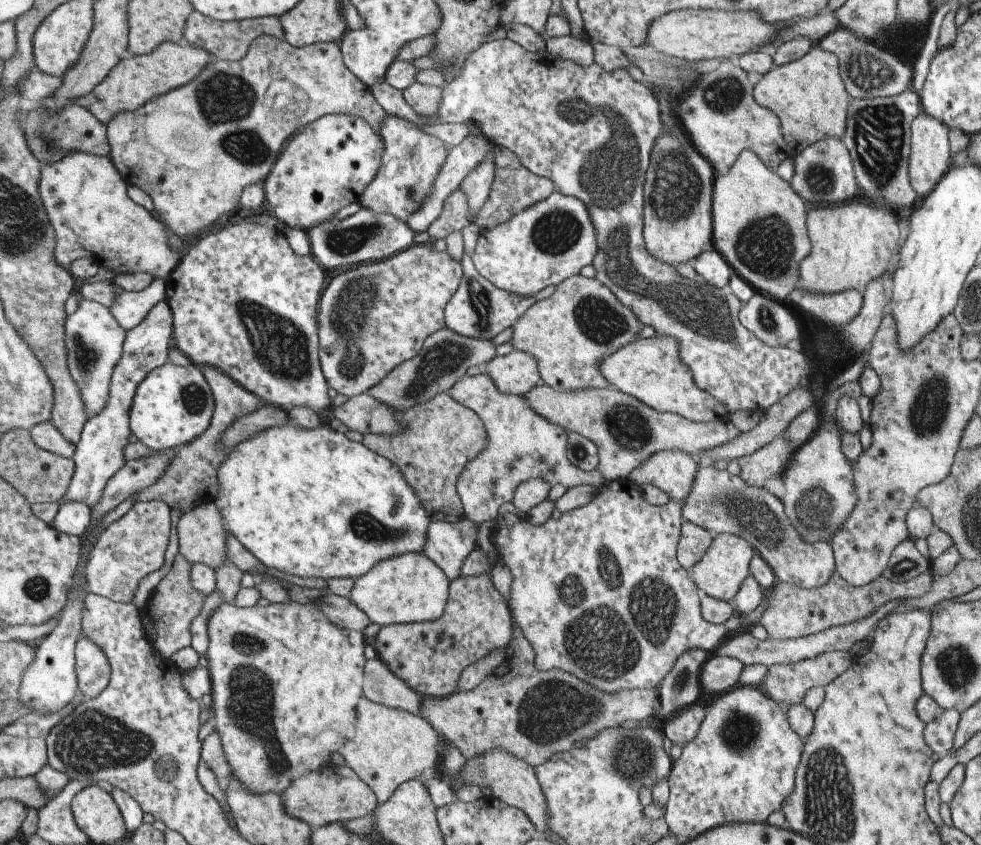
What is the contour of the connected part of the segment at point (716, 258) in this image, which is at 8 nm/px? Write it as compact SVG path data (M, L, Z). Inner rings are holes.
M710 246L698 254L691 265L697 279L718 289L728 284L729 277L733 273L731 266Z

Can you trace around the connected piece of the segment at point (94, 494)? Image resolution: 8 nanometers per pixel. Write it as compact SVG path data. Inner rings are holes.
M165 298L158 301L140 323L137 323L132 329L126 331L122 344L121 358L117 361L117 364L112 370L108 386L108 399L106 400L105 406L101 409L101 412L98 412L91 418L87 418L82 426L80 438L75 445L72 456L74 460L74 473L64 497L61 501L57 502L58 505L63 501L73 501L86 504L91 510L94 504L99 500L101 491L107 480L126 463L122 455L122 450L123 447L129 443L127 437L132 433L129 428L128 416L134 392L136 391L137 385L147 376L148 372L151 372L154 368L167 362L168 350L172 346L171 338L172 316Z

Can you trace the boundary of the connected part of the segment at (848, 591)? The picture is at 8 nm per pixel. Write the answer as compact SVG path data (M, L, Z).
M835 570L827 582L814 589L802 589L795 585L777 582L770 591L765 593L769 598L768 605L759 618L758 624L765 628L768 638L800 639L834 626L861 620L890 601L903 601L923 596L931 588L932 577L933 574L929 570L902 583L894 583L879 576L869 584L854 587L847 584Z

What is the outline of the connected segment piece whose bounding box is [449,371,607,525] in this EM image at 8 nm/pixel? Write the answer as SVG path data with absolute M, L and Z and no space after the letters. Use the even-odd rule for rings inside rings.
M481 371L473 376L461 375L449 389L449 396L469 410L476 412L485 429L486 448L465 464L455 483L464 516L476 525L496 520L499 507L502 504L511 502L516 488L521 483L531 479L542 479L543 482L551 486L561 484L566 489L585 485L597 489L597 487L607 483L595 469L591 472L585 472L574 467L567 460L565 449L568 433L564 428L539 416L528 405L526 398L522 397L522 395L503 394L493 384L491 377L487 373Z

